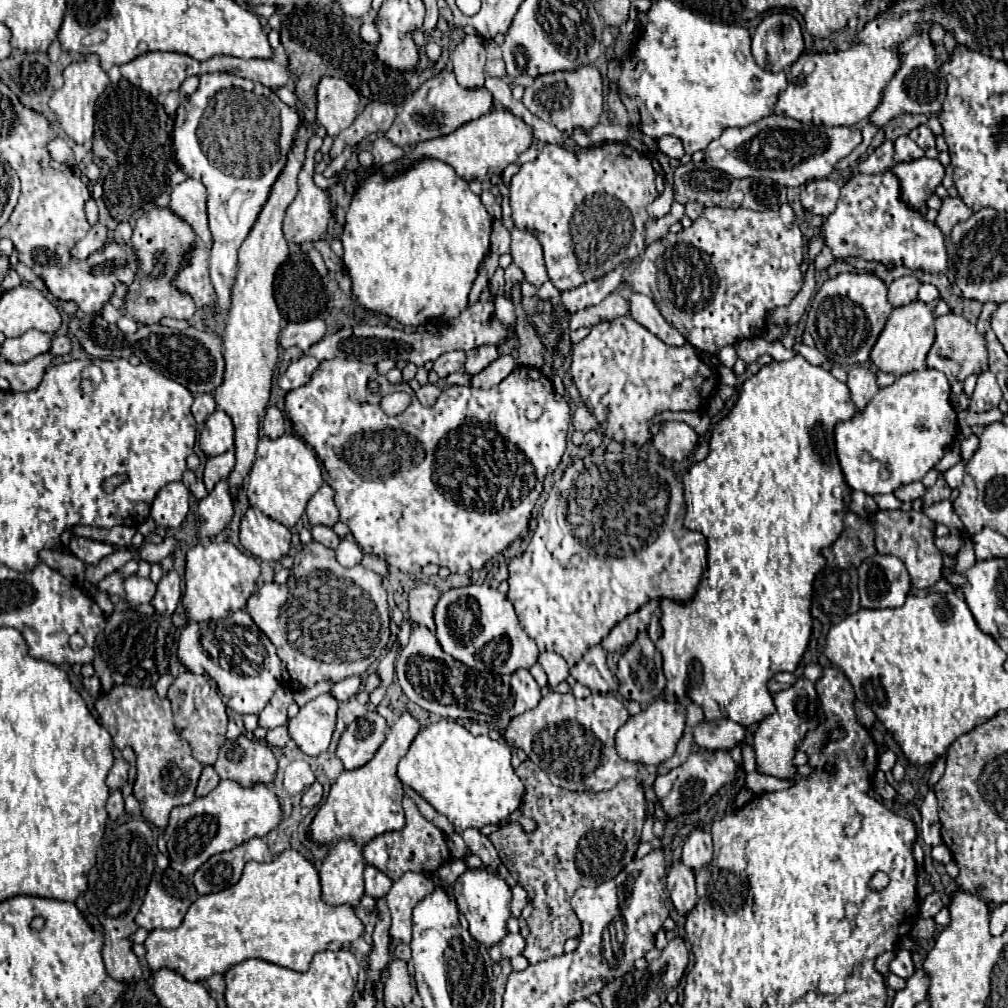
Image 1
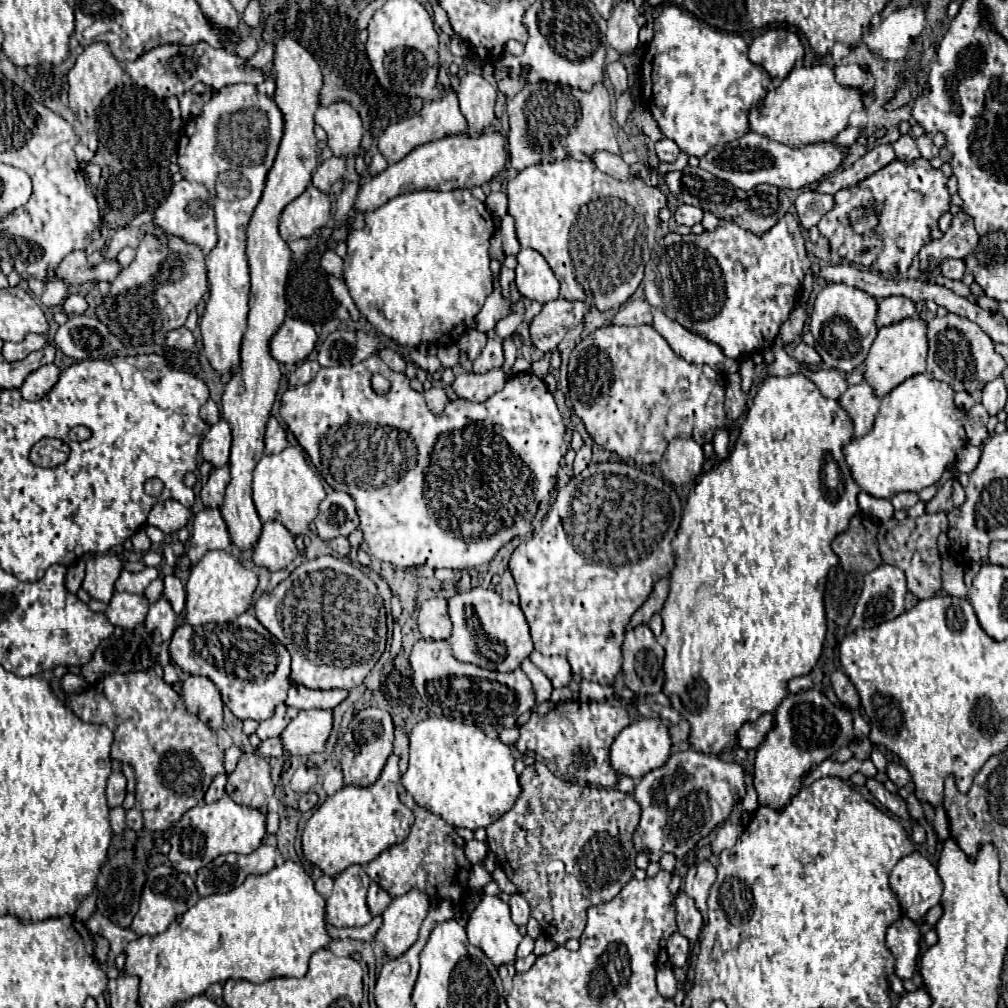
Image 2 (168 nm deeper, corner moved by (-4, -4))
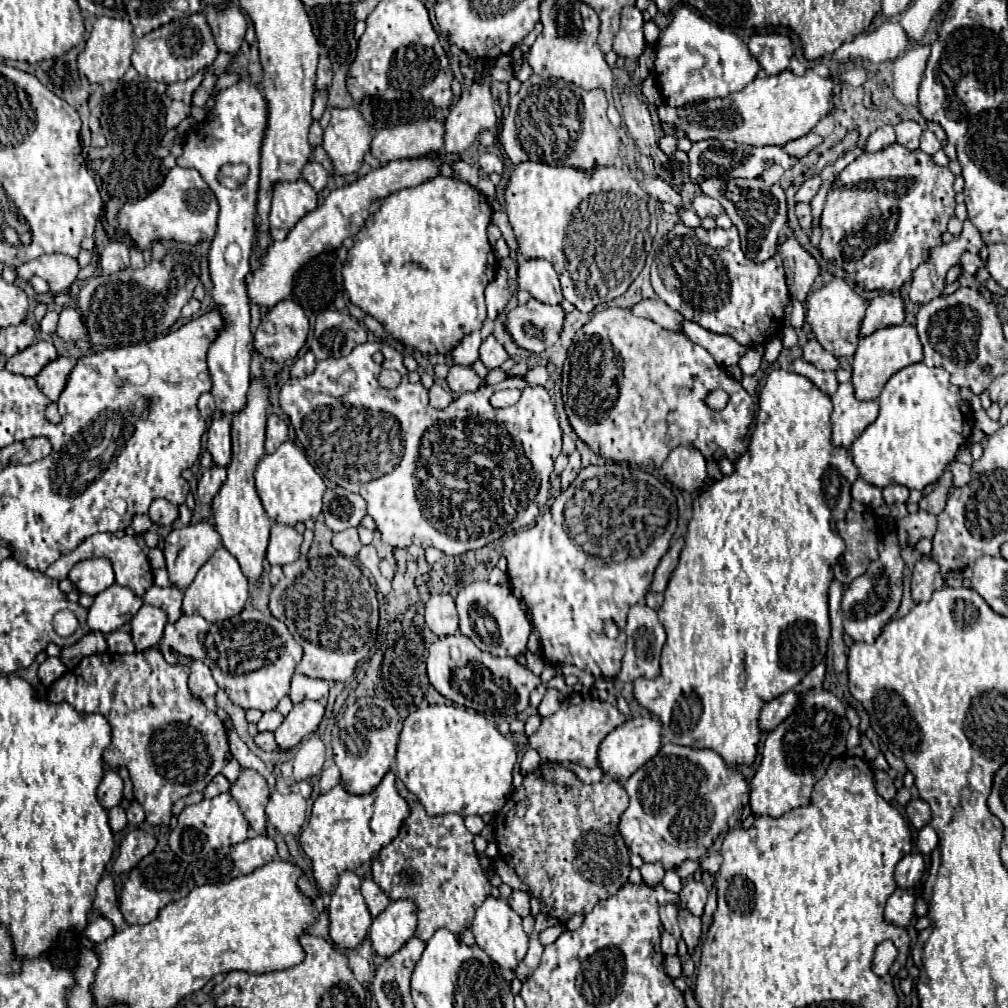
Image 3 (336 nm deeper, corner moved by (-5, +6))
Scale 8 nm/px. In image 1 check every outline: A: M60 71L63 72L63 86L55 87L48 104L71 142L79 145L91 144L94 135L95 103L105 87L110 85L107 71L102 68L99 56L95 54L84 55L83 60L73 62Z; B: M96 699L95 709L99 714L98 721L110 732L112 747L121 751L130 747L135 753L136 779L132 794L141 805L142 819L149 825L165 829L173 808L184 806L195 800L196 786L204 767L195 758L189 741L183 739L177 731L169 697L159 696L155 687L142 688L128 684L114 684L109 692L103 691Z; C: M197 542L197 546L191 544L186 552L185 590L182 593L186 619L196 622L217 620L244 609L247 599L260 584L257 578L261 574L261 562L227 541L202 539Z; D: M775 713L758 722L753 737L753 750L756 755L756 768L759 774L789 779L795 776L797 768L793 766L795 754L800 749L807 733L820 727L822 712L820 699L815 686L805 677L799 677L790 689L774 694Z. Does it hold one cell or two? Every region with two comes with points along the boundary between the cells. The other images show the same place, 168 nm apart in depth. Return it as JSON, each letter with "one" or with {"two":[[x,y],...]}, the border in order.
{"A":"one","B":"one","C":"one","D":"one"}

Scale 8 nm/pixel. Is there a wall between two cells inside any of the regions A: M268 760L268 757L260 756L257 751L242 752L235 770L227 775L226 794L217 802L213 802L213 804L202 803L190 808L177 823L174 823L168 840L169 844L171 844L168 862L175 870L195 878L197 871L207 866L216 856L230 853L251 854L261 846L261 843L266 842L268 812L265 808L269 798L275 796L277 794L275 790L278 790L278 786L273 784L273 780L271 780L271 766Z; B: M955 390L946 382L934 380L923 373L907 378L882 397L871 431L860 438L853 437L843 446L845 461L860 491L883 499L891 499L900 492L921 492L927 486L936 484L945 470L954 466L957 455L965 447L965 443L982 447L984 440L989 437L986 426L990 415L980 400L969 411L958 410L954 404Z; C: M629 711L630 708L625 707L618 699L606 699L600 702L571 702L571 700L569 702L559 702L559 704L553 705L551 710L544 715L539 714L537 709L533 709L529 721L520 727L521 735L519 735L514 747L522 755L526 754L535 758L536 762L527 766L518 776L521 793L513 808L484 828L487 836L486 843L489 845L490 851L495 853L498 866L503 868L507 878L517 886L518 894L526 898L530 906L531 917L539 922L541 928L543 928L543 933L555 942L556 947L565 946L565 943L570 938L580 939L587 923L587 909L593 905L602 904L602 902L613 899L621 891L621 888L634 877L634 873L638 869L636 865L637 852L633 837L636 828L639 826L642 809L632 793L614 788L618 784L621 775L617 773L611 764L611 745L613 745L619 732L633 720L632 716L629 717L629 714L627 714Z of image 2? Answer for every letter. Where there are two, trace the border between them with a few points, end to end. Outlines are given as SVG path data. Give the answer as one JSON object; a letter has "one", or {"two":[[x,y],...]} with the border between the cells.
{"A":{"two":[[226,792],[232,799],[242,805],[264,809]]},"B":{"two":[[965,412],[963,426],[968,442]]},"C":{"two":[[536,761],[542,762],[556,776],[572,783],[597,788],[613,787]]}}

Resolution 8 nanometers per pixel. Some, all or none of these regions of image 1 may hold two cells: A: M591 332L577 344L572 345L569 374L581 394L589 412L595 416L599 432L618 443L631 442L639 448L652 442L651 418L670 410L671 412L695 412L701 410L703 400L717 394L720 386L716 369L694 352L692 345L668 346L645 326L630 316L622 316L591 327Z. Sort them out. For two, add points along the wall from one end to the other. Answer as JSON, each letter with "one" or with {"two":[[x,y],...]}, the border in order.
{"A":"one"}

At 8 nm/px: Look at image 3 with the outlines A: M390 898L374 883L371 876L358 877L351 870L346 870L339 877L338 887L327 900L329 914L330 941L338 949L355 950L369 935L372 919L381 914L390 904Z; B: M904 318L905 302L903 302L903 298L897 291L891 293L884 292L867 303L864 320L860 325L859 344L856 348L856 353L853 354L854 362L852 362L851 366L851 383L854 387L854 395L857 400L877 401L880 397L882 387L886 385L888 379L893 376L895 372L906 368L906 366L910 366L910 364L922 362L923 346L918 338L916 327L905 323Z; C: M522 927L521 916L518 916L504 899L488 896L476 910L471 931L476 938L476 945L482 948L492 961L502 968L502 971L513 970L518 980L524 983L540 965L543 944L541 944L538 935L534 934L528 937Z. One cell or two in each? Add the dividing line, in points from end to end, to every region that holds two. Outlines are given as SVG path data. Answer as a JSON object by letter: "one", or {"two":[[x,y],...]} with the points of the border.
{"A":{"two":[[362,878],[360,893],[372,918]]},"B":{"two":[[904,323],[881,327],[859,339]]},"C":{"two":[[529,937],[526,953],[515,967],[515,970]]}}

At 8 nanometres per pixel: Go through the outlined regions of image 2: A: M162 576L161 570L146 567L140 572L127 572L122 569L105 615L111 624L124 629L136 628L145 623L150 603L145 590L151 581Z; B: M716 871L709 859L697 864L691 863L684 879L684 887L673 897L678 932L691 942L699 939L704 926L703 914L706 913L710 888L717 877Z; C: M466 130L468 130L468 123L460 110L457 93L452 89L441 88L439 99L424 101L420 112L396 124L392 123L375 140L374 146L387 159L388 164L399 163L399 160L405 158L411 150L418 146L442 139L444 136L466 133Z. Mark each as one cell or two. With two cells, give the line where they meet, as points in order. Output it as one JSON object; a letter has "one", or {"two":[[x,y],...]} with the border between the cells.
{"A":{"two":[[116,592],[124,590],[133,593],[143,593]]},"B":{"two":[[682,888],[693,901],[702,914]]},"C":"one"}

